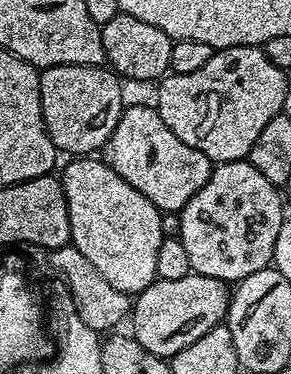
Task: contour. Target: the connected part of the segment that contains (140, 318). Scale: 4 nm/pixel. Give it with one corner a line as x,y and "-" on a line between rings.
193,273
180,277
180,281
168,281
167,279
155,278
148,289
144,289
132,303
132,320
134,319
134,331
132,338
148,353
172,357
180,353
180,349
188,349
192,341
200,341
208,329
219,326
225,320
226,310
230,308
232,291
227,284
220,282
216,277
204,277

